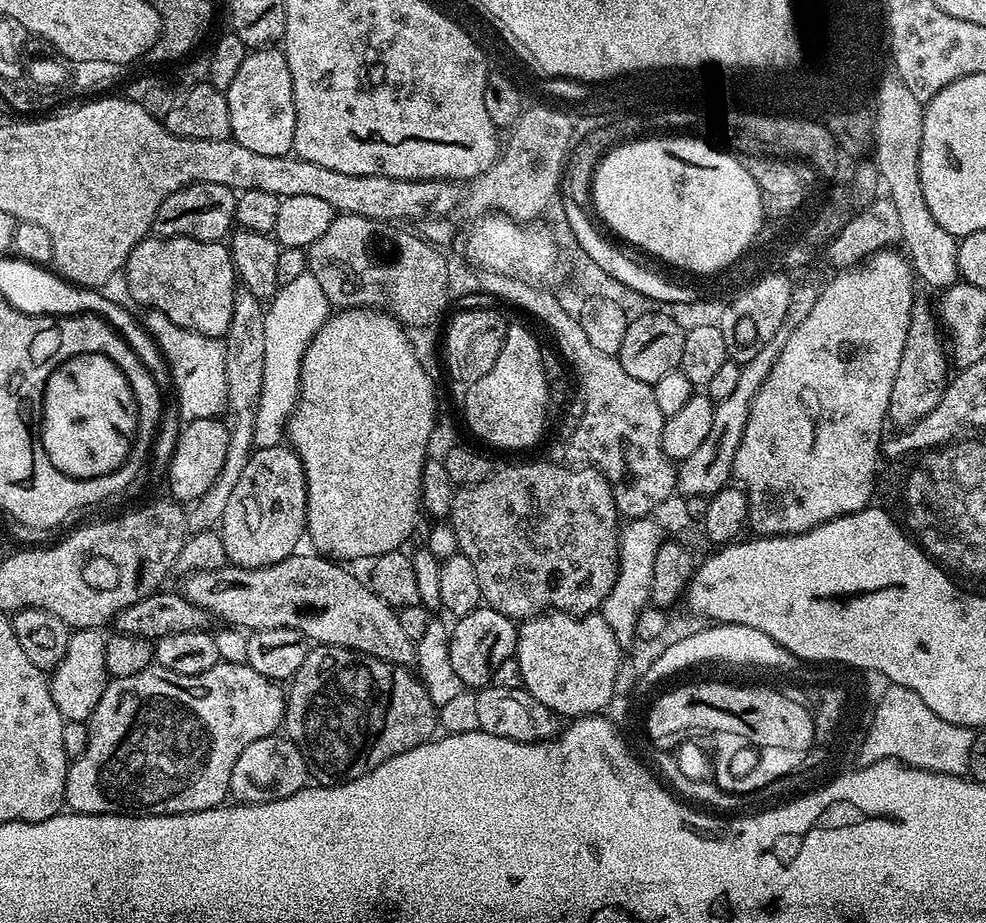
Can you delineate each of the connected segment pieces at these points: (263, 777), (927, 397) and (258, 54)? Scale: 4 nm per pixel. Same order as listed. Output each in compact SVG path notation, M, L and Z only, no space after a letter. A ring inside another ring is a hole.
M273 734L266 738L258 738L258 742L250 742L242 754L238 754L238 762L234 762L234 774L230 774L228 787L231 799L242 804L265 804L278 798L286 798L309 783L310 765L300 753L300 747L287 735Z
M913 303L912 321L908 323L906 342L896 375L897 385L900 385L900 391L902 390L902 416L908 420L906 422L918 421L938 406L945 388L950 383L948 364L950 365L950 356L946 351L937 317L928 313L926 305Z
M269 46L249 51L244 57L242 66L238 66L238 75L234 77L234 82L230 82L226 95L230 110L231 139L246 146L246 150L254 150L254 154L287 156L292 152L294 122L296 121L294 94L292 93L292 79L286 66L286 58L279 47Z

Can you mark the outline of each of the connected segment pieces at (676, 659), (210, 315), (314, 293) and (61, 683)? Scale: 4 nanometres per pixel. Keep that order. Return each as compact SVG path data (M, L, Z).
M718 624L693 634L690 638L683 638L682 642L675 643L662 654L660 658L648 670L646 670L643 683L656 684L683 668L692 668L695 664L708 664L711 660L721 660L724 664L765 664L768 668L788 668L794 664L794 658L781 644L774 642L770 634L764 634L762 630L754 630L751 626L741 624Z
M185 236L145 238L128 251L128 259L122 265L122 276L123 272L129 294L138 303L145 304L145 309L161 312L178 327L201 332L203 336L220 338L228 331L232 318L233 299L238 288L238 277L236 269L232 267L231 253L223 243L195 240Z
M305 274L294 278L294 282L279 285L275 296L271 297L270 303L276 307L276 312L271 314L272 326L276 326L276 344L274 346L265 346L264 372L258 385L260 392L260 409L254 412L254 420L257 425L272 424L275 420L283 421L289 415L290 409L295 405L296 397L300 391L300 370L299 362L304 356L304 351L308 347L312 335L324 325L325 320L330 315L330 305L323 293L322 287L318 284L318 279L311 274Z
M78 628L68 637L66 654L62 662L50 672L50 687L54 706L64 715L65 720L92 719L94 710L102 698L110 679L106 670L106 636L100 628Z

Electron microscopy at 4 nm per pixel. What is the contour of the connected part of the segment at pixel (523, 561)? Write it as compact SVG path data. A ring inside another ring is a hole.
M532 460L529 464L508 464L505 468L497 467L484 481L476 485L461 487L453 498L450 523L458 538L459 555L470 558L470 562L474 562L474 571L478 573L481 601L487 607L498 610L517 622L523 622L533 616L551 611L569 612L571 616L586 616L603 609L604 600L610 594L620 570L622 517L620 511L616 509L612 484L604 477L603 472L599 472L594 467L564 464L551 464L548 460Z

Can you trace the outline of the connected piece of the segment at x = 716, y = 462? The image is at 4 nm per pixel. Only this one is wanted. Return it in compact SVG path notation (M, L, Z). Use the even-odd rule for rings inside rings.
M781 328L762 350L753 353L747 359L749 361L745 361L741 365L740 381L734 392L715 405L712 430L718 435L705 440L693 454L681 461L677 467L677 491L680 494L683 493L683 497L706 496L710 498L729 483L732 476L733 460L736 457L738 446L741 444L746 422L749 420L752 400L769 376L774 362L779 358L787 341L788 332ZM719 432L721 432L720 436Z

